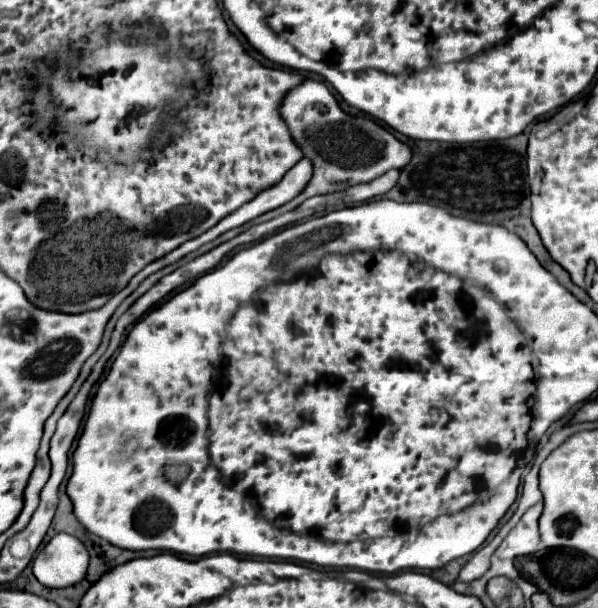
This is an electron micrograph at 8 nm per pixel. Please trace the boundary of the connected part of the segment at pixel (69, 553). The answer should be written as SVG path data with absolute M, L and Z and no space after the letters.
M55 534L33 562L35 578L49 588L67 588L85 578L89 552L71 534Z

